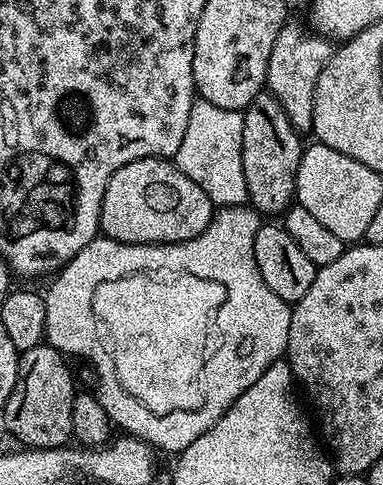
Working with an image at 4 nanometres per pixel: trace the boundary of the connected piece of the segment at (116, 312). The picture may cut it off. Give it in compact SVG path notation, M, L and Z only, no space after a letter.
M138 269L100 281L92 291L91 322L97 329L99 346L111 361L111 368L127 395L158 416L200 408L203 405L203 396L199 393L201 380L205 382L205 370L213 360L213 352L221 350L223 329L215 326L215 314L221 312L223 300L222 281L186 269Z

